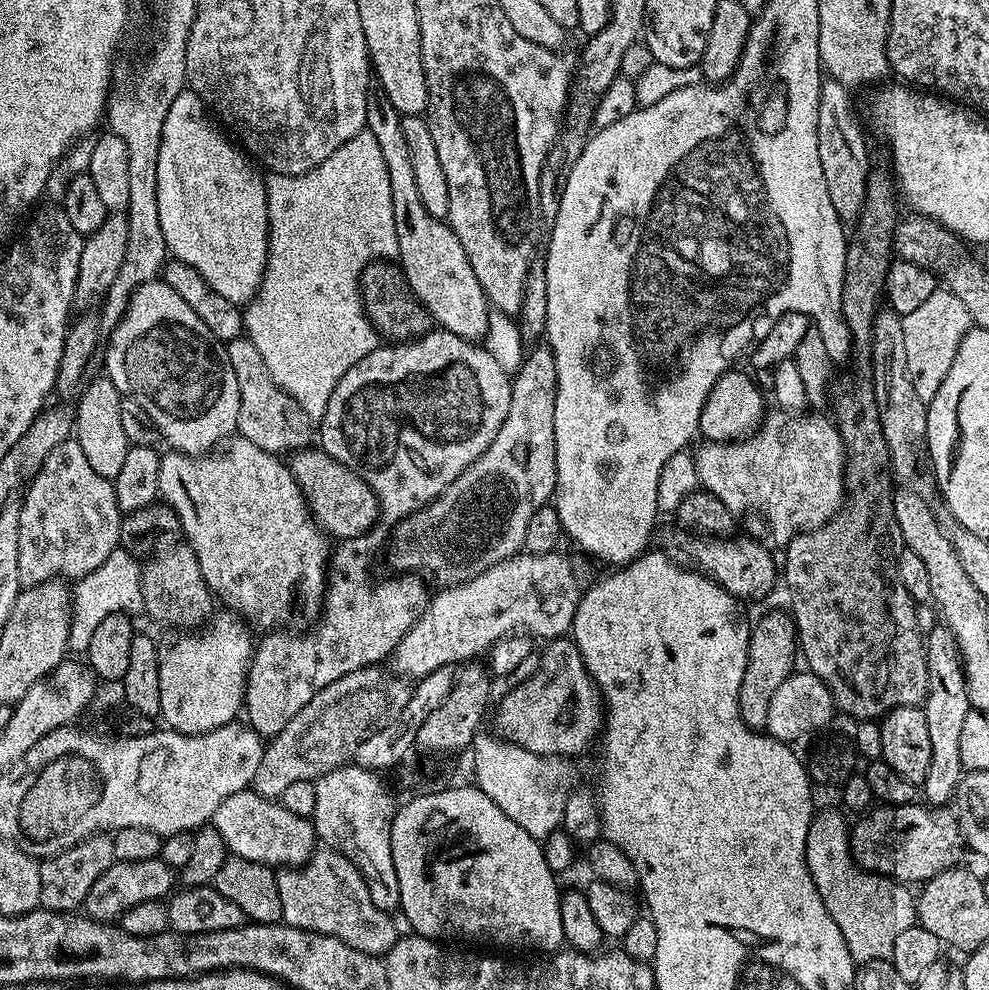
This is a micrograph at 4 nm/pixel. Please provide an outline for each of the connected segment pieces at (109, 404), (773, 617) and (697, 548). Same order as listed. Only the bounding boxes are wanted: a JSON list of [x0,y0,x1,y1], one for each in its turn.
[[74,374,130,481],[738,611,798,730],[692,535,778,602]]

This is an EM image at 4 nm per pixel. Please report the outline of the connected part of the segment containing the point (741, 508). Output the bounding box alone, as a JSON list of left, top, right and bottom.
[694,410,846,546]

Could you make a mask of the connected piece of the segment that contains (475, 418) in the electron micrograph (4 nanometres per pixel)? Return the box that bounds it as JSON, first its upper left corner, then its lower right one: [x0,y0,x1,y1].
[318,330,512,526]

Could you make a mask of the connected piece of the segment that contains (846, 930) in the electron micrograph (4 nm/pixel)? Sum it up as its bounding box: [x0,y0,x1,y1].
[806,811,916,965]

